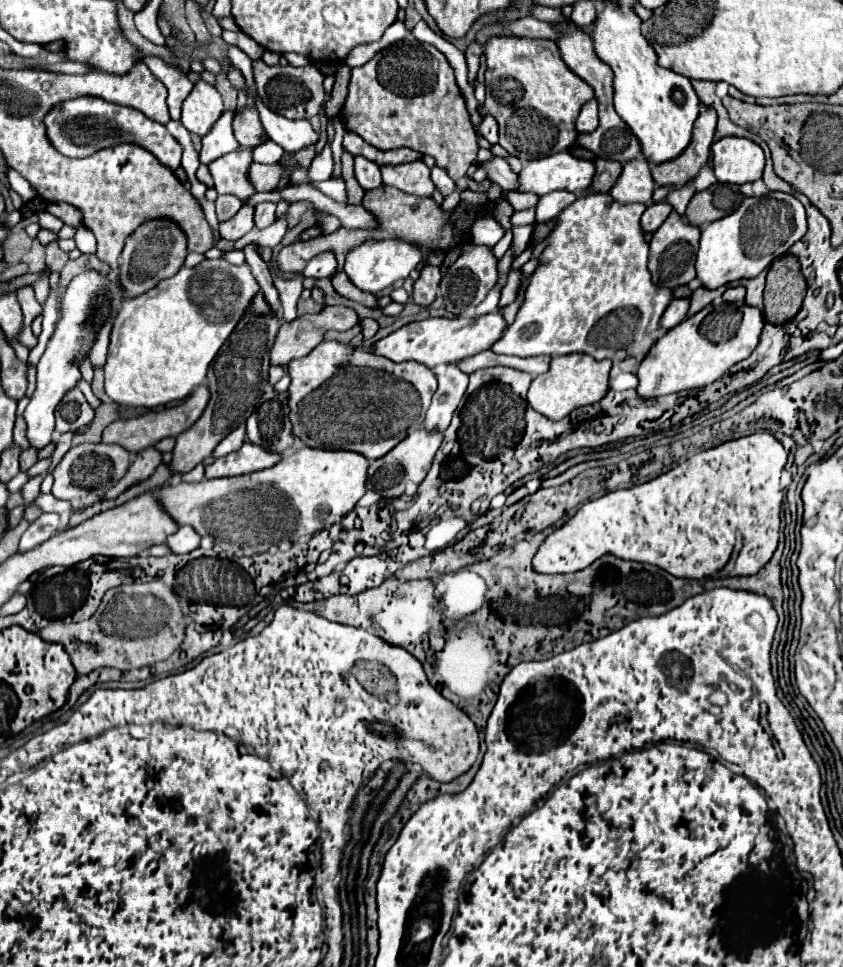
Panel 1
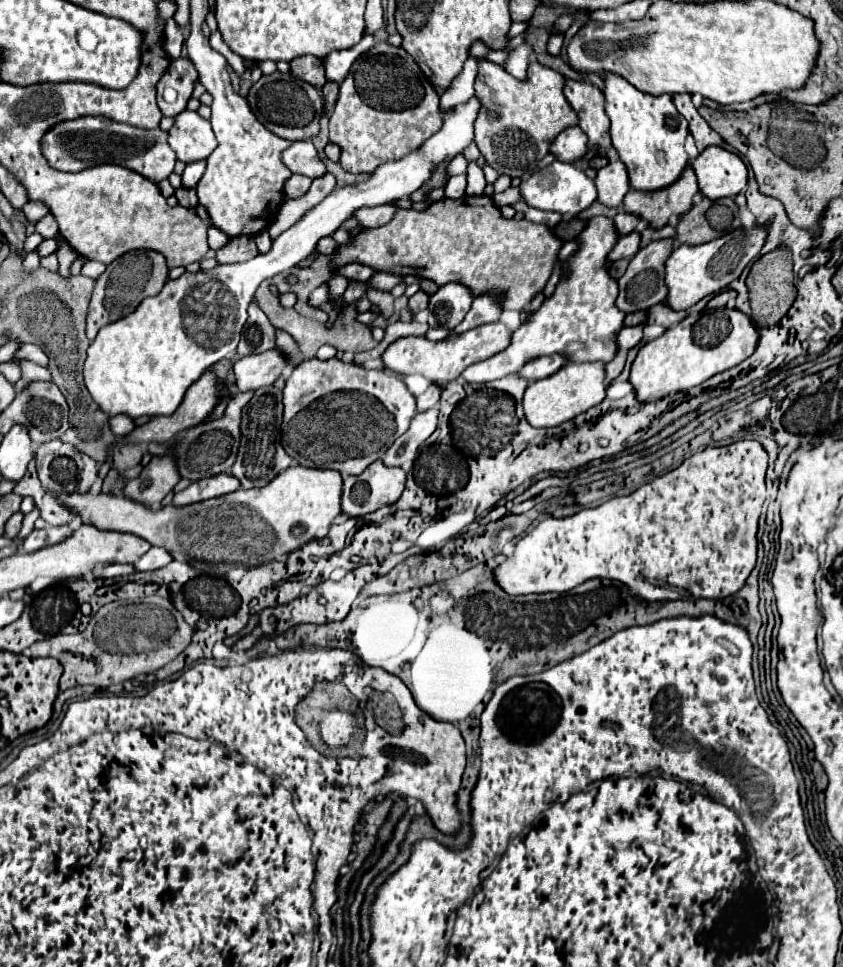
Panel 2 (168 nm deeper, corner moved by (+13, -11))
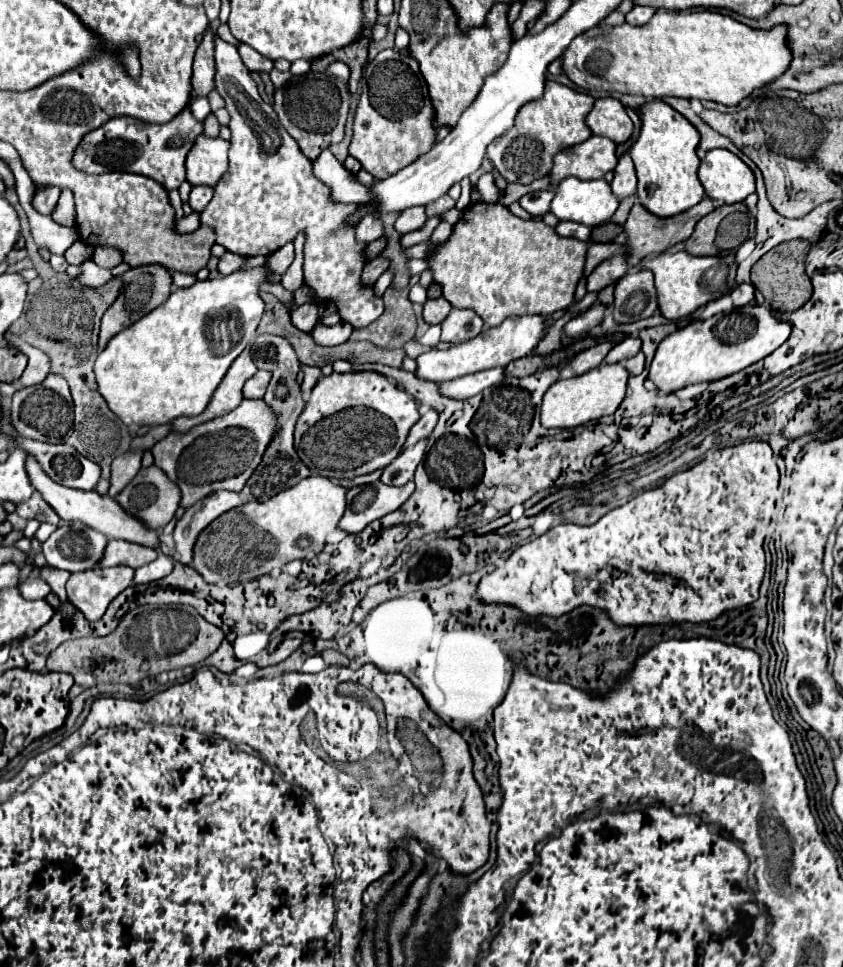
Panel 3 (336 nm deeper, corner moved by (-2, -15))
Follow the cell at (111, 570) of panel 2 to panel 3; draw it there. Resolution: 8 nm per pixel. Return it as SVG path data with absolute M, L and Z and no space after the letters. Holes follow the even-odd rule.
M98 567L70 575L66 583L68 601L90 621L96 621L104 615L110 601L132 585L132 575L134 569L130 567Z

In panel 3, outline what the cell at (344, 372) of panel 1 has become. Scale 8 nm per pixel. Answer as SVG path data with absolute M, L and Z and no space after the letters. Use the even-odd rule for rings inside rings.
M360 371L360 373L332 373L322 377L322 381L312 389L310 401L302 411L296 423L296 451L304 465L312 471L312 475L320 475L326 479L344 479L372 473L376 469L392 463L402 451L404 439L408 437L410 427L420 419L418 403L392 379L388 381L380 373Z

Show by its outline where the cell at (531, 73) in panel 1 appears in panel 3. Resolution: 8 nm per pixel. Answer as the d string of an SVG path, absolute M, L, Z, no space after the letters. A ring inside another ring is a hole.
M548 81L544 87L544 95L532 103L526 103L520 109L514 127L486 147L486 157L508 183L530 185L532 181L542 179L550 173L556 153L572 145L584 143L592 135L584 123L586 115L592 111L592 105L594 99L590 95L574 91L556 81Z

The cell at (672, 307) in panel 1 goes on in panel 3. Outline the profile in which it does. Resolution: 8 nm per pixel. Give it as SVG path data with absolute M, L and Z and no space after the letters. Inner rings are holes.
M626 337L624 341L620 341L608 355L606 355L606 363L620 363L624 359L630 359L634 357L642 347L642 341L640 339L632 339L632 337Z

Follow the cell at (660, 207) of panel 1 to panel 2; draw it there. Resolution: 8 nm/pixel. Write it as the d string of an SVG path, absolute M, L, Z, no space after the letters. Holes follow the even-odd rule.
M637 231L623 235L619 239L619 243L615 245L615 249L609 253L609 261L617 261L617 259L623 259L623 257L633 257L639 251L639 245L641 245L641 235Z

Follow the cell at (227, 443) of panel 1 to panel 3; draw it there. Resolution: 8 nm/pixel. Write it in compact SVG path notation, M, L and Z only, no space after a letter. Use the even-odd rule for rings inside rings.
M264 399L242 401L228 415L216 417L202 425L192 427L186 433L172 431L152 447L154 465L160 467L168 479L172 479L180 493L180 507L188 509L196 501L204 499L214 491L236 491L240 493L250 475L260 465L266 447L274 439L278 419Z

